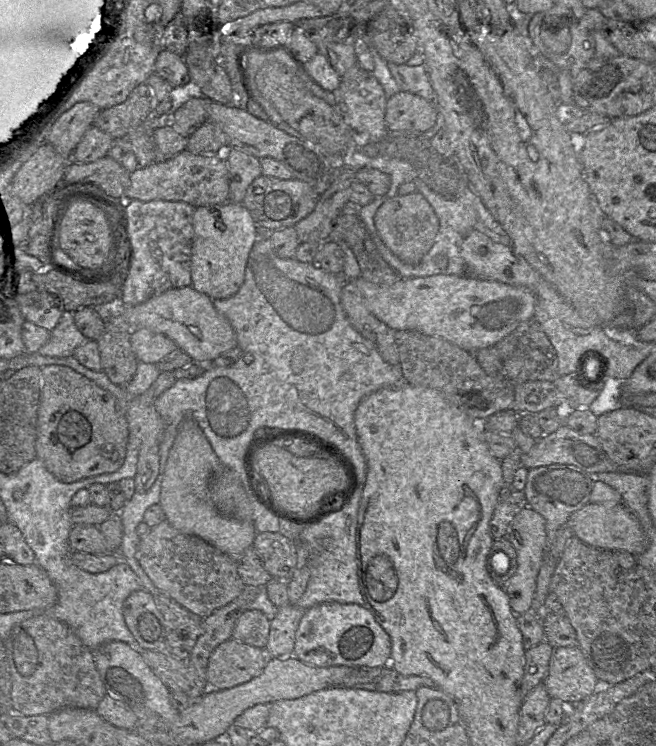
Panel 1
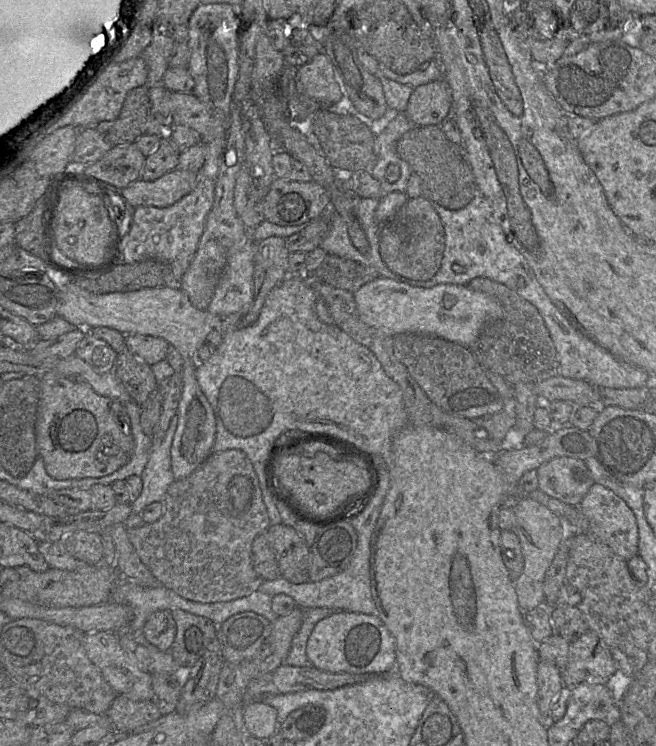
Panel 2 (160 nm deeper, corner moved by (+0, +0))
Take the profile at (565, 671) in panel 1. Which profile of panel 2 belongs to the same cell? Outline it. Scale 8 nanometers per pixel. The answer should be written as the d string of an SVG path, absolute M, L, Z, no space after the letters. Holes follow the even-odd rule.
M588 630L570 643L568 662L561 674L564 686L573 688L582 682L606 684L617 670L616 661L603 640Z

